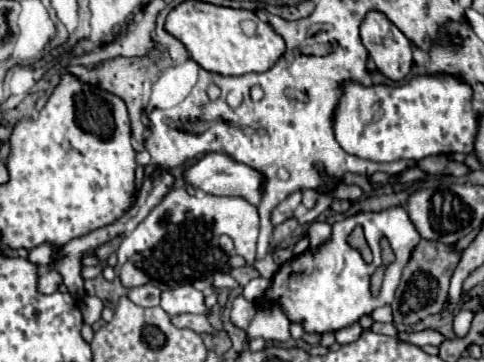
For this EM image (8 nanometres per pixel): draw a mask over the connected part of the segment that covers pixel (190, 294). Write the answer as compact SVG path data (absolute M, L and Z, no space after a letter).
M179 285L179 287L161 287L161 307L173 317L175 313L205 313L203 293L197 291L193 285Z

